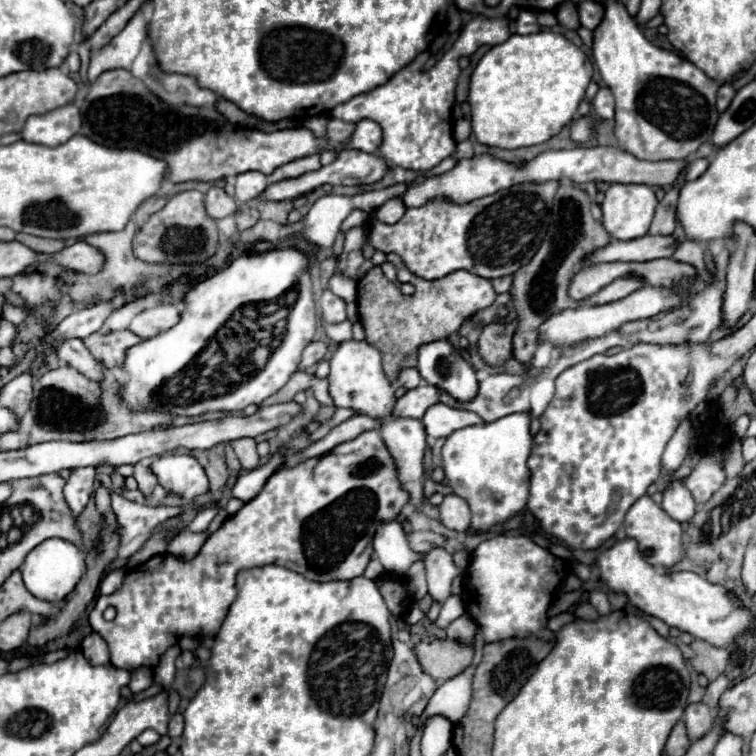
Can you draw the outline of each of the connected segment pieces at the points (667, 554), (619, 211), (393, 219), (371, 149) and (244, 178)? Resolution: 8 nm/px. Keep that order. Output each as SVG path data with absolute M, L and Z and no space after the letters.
M642 496L640 500L634 502L634 506L626 514L624 528L626 528L626 536L628 538L636 538L638 540L640 554L652 566L672 568L674 564L678 564L686 556L684 548L682 548L682 536L684 536L682 524L676 522L676 520L670 520L670 516L666 516L666 512L650 496Z
M612 184L602 202L602 226L616 240L634 240L648 234L658 200L652 186Z
M390 198L386 204L382 204L376 210L376 218L384 224L396 224L404 216L404 212L406 212L404 204L398 198Z
M360 120L350 138L350 146L354 150L362 150L368 154L374 154L380 142L382 142L382 128L374 120Z
M244 172L236 176L236 200L250 202L254 198L258 198L264 188L268 186L268 180L262 172Z

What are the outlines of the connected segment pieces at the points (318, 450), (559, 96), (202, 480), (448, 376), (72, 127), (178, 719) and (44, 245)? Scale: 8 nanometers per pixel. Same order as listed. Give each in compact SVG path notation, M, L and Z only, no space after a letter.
M356 414L352 418L348 418L346 422L338 424L336 428L332 428L322 440L314 442L312 446L308 446L306 450L298 452L298 454L292 454L292 456L286 456L284 458L284 464L282 466L294 466L306 458L314 458L314 456L322 456L326 452L330 452L334 446L346 442L346 440L352 440L356 438L358 434L362 434L364 430L374 430L374 428L380 428L380 422L374 420L374 418L368 418L368 416L362 416L362 414Z
M540 30L528 36L512 34L506 42L492 46L472 72L468 102L472 110L472 130L476 140L480 144L498 148L522 148L550 140L572 122L574 114L578 112L578 104L582 102L592 80L592 72L594 68L588 56L562 34L552 30Z
M168 452L152 458L150 470L158 478L160 486L184 498L196 498L208 492L208 478L200 462L182 452Z
M434 340L418 350L418 372L456 400L472 400L478 392L474 368L460 356L450 340Z
M74 104L60 106L42 116L30 116L22 130L26 142L58 146L80 132L80 110Z
M174 714L168 724L168 736L180 738L182 732L184 732L184 718L182 718L182 714Z
M18 234L16 236L18 242L26 244L28 248L32 248L34 252L44 252L44 254L54 254L54 252L60 252L66 242L64 240L46 240L46 238L38 238L38 236L26 236L26 234Z

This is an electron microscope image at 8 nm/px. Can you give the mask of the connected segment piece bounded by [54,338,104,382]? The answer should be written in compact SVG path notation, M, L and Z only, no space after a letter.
M72 338L72 340L62 340L60 344L54 344L54 350L58 354L58 358L70 366L74 366L76 370L80 370L84 376L100 382L104 376L102 372L98 372L98 362L90 356L90 352L84 348L82 340Z

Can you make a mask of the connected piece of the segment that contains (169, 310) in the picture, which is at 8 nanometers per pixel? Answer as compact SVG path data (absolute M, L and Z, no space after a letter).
M158 304L136 314L128 330L140 338L150 338L156 336L158 332L172 328L178 322L178 318L180 318L180 308L172 304Z

